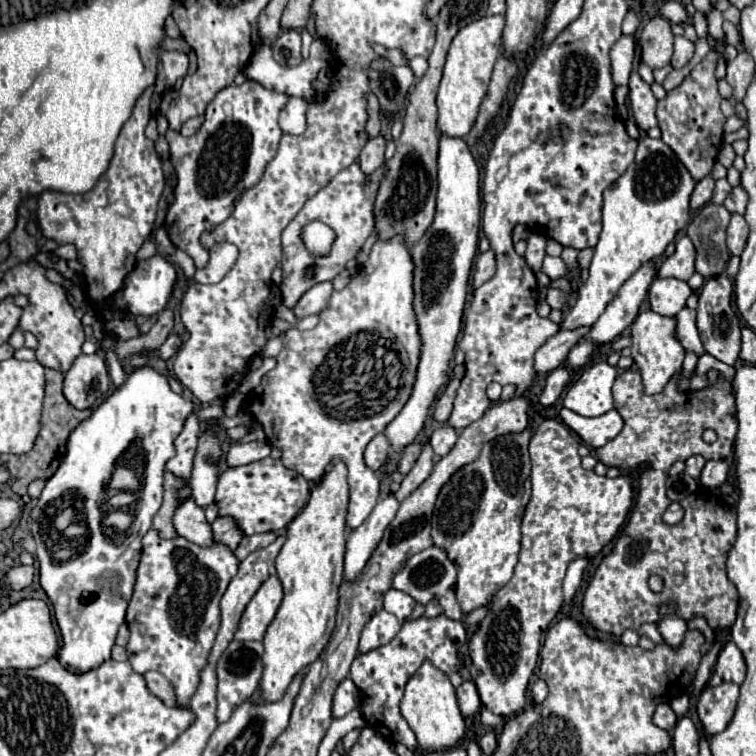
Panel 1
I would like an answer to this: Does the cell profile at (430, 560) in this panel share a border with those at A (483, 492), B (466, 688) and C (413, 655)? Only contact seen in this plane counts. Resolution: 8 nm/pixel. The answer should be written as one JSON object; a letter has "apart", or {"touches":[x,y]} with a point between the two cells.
{"A":{"touches":[456,576]},"B":"apart","C":{"touches":[451,618]}}

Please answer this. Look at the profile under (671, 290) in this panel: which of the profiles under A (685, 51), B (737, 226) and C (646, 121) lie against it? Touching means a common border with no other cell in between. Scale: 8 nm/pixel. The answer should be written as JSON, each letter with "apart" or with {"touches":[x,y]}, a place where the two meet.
{"A":"apart","B":"apart","C":"apart"}

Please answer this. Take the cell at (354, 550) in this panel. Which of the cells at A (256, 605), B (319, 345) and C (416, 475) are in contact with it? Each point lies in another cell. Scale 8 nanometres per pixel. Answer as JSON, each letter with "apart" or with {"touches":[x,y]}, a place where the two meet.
{"A":"apart","B":{"touches":[366,517]},"C":{"touches":[396,498]}}

